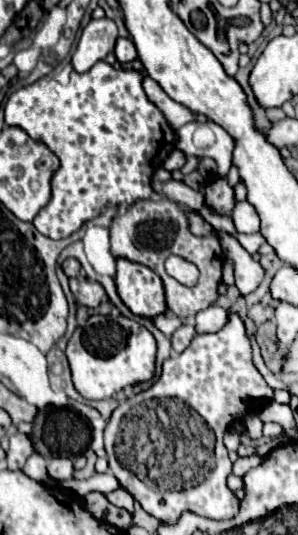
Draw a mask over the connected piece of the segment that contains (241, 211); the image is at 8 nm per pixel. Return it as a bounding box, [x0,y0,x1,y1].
[232,201,260,233]

